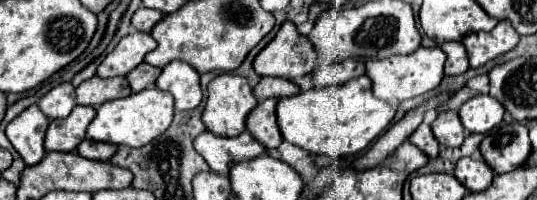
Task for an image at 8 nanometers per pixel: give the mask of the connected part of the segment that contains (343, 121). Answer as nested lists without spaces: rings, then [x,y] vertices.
[[[360,76],[340,86],[312,88],[298,96],[278,100],[278,126],[284,140],[308,150],[310,154],[331,158],[351,156],[368,148],[396,116],[394,106],[374,98],[370,82],[368,76]]]

